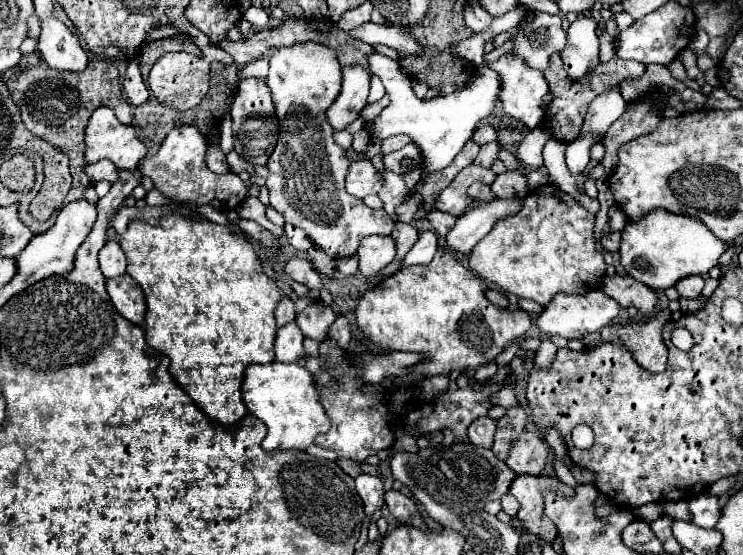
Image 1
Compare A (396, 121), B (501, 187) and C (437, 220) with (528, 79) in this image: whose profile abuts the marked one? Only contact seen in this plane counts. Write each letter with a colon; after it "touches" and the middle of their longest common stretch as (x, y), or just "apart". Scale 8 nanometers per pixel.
A: touches (500, 80)
B: apart
C: apart

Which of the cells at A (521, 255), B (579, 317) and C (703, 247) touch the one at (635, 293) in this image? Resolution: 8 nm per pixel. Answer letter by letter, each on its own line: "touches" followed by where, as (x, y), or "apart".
A: touches (601, 281)
B: touches (611, 296)
C: touches (643, 283)

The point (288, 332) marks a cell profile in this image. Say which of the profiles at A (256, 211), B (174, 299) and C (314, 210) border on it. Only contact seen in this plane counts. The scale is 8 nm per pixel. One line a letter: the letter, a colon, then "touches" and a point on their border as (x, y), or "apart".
A: apart
B: touches (273, 344)
C: apart

